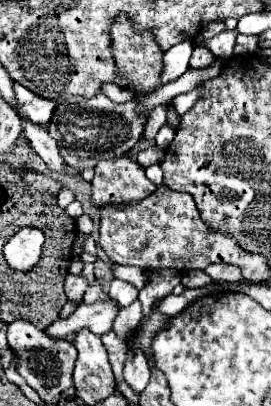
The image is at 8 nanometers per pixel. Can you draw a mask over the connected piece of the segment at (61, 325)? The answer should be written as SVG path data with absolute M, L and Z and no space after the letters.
M98 300L94 304L80 304L74 314L66 320L56 320L46 328L46 334L54 338L64 338L82 328L92 330L96 336L102 336L112 330L112 322L118 314L118 302L114 300Z

